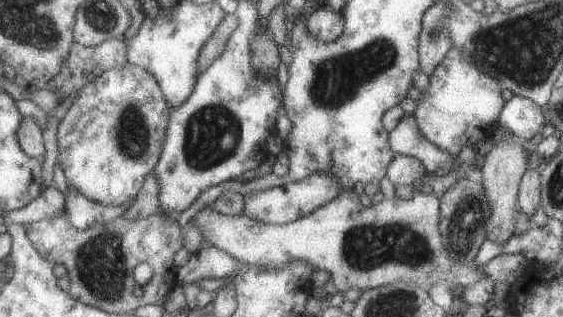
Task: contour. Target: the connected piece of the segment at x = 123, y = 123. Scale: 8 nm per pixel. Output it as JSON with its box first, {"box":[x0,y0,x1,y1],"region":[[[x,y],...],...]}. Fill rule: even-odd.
{"box":[57,64,171,207],"region":[[[132,64],[123,69],[107,70],[80,90],[78,98],[58,124],[57,162],[71,186],[90,200],[121,207],[130,200],[136,200],[145,187],[147,176],[160,162],[170,123],[171,104],[159,80],[151,72]]]}

